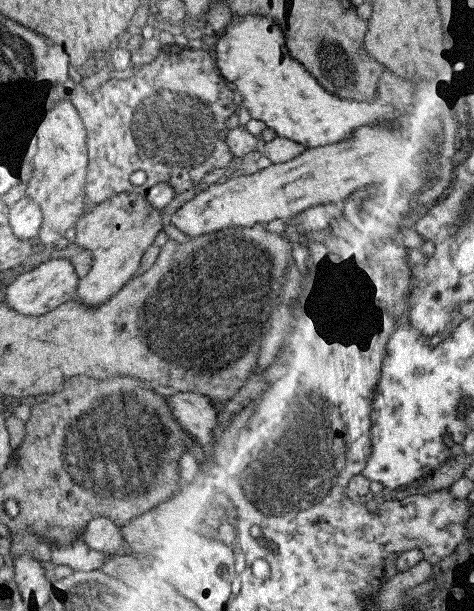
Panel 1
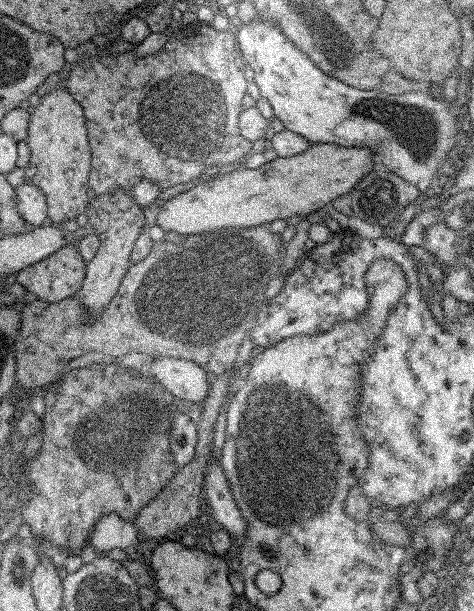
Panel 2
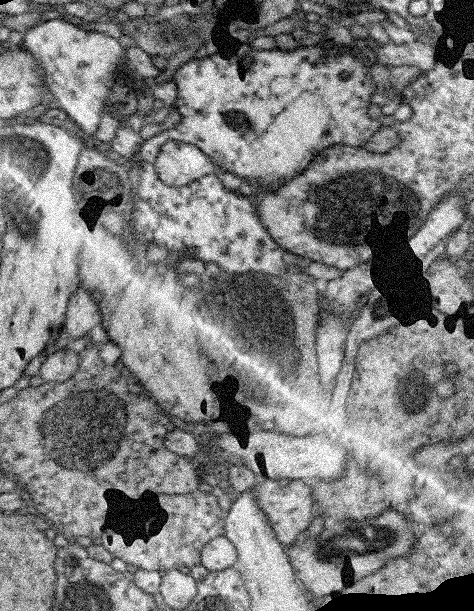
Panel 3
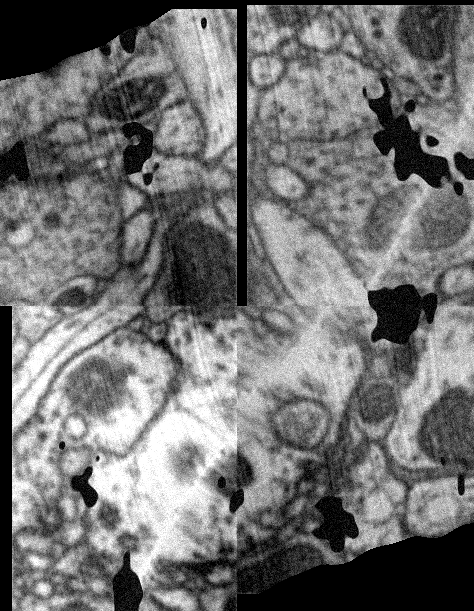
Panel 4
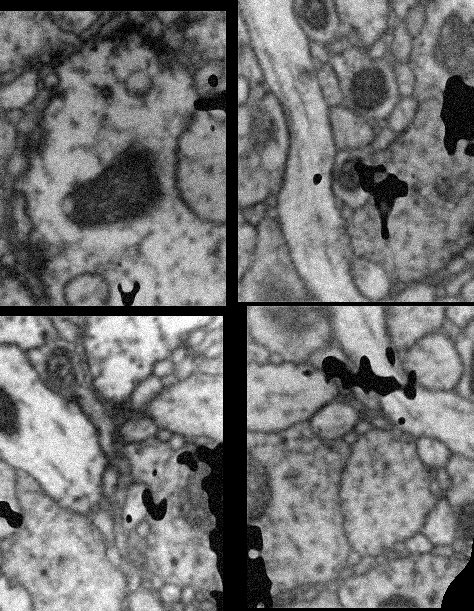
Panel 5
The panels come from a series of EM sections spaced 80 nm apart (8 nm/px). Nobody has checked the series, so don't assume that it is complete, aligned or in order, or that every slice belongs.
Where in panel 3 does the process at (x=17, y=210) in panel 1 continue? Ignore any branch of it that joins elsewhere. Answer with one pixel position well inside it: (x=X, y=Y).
(x=221, y=553)

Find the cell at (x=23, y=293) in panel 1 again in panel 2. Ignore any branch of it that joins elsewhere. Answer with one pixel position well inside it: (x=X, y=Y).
(x=60, y=276)

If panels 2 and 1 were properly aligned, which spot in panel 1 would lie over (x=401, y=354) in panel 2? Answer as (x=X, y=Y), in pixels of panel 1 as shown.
(x=393, y=356)

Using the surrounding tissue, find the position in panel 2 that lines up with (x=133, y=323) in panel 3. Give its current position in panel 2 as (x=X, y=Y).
(x=268, y=185)

